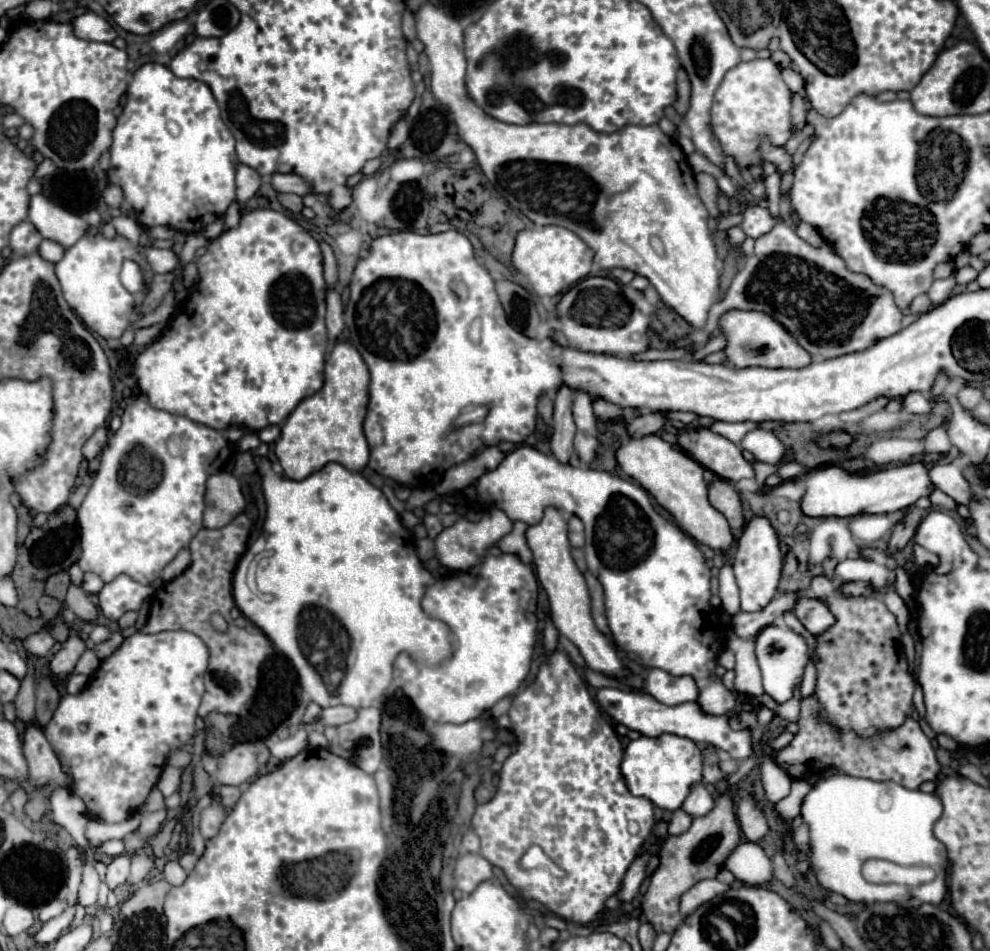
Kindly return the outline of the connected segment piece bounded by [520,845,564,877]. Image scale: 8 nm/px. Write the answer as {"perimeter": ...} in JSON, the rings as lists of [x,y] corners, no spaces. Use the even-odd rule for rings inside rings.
{"perimeter":[[[532,845],[522,855],[520,865],[522,865],[522,869],[538,869],[538,867],[544,867],[544,869],[552,871],[552,875],[556,875],[556,877],[562,877],[564,875],[562,869],[558,869],[558,865],[554,865],[554,861],[550,861],[550,857],[546,857],[546,853],[540,847],[536,847],[536,845]]]}

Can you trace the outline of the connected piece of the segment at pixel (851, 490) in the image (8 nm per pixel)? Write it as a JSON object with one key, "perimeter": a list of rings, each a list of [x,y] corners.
{"perimeter":[[[924,463],[894,465],[870,475],[854,475],[838,465],[828,465],[806,473],[800,481],[804,485],[800,509],[808,517],[852,517],[862,513],[900,511],[912,507],[920,497],[926,497],[932,491],[928,465]]]}

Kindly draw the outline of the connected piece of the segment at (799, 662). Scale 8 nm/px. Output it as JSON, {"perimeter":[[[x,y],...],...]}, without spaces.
{"perimeter":[[[768,625],[756,635],[754,645],[756,645],[756,649],[754,649],[756,651],[756,659],[758,659],[758,665],[760,665],[760,671],[762,671],[764,691],[776,703],[790,701],[794,697],[796,689],[800,687],[802,677],[804,677],[804,669],[806,669],[806,665],[810,661],[810,649],[808,649],[806,639],[802,635],[798,635],[798,633],[794,633],[788,627]]]}

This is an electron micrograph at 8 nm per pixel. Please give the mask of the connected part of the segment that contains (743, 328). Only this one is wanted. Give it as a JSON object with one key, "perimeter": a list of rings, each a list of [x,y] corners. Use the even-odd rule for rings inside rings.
{"perimeter":[[[728,311],[720,319],[720,327],[728,337],[724,353],[734,367],[790,367],[798,369],[810,363],[810,355],[790,337],[790,333],[778,325],[772,317],[758,311]]]}

